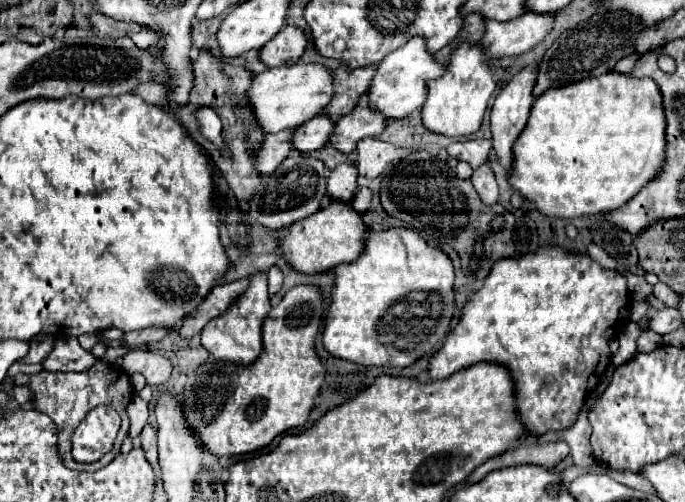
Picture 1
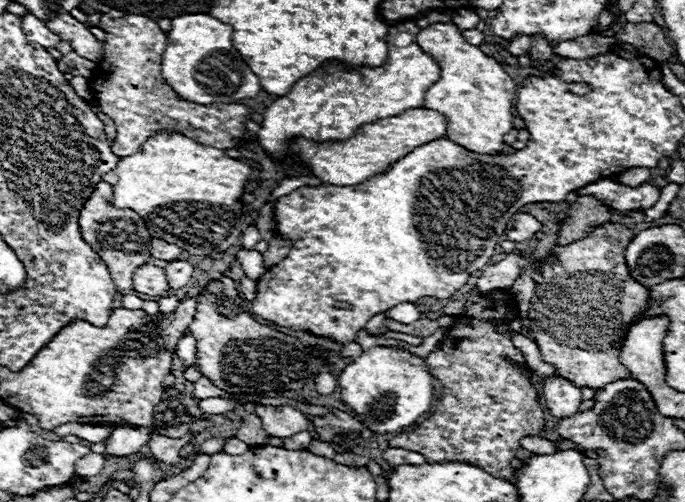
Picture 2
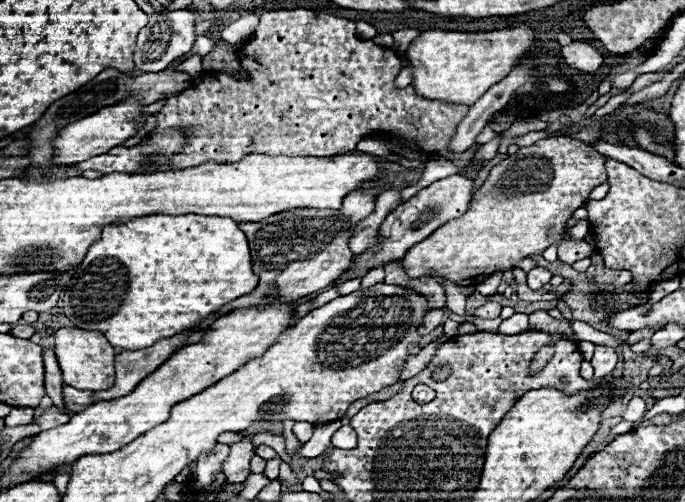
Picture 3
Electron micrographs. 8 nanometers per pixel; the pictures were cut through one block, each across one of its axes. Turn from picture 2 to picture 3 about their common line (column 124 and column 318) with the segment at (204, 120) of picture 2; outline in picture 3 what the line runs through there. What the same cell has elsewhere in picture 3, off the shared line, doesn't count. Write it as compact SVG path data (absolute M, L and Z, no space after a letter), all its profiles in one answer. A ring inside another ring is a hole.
M296 8L260 14L260 24L252 38L238 50L238 60L242 70L248 74L246 80L224 72L212 72L202 78L198 76L186 90L166 98L162 110L154 114L156 126L150 134L160 134L168 128L192 128L184 148L170 160L162 156L151 158L149 163L157 166L158 171L190 168L206 160L238 162L244 154L252 152L268 156L334 156L354 150L360 140L378 132L390 132L406 140L416 140L422 150L442 154L460 120L468 112L468 106L420 98L412 86L404 90L394 88L394 78L402 70L402 60L388 50L386 62L386 50L370 40L360 40L352 20L322 12Z

